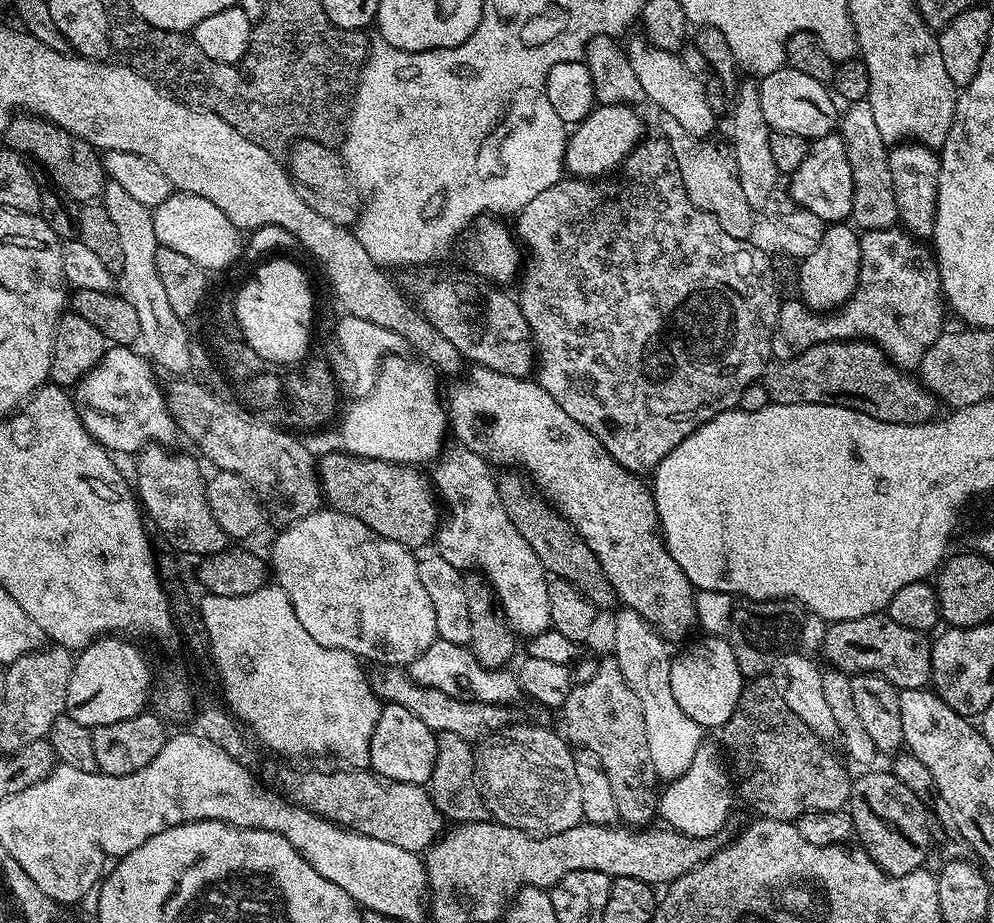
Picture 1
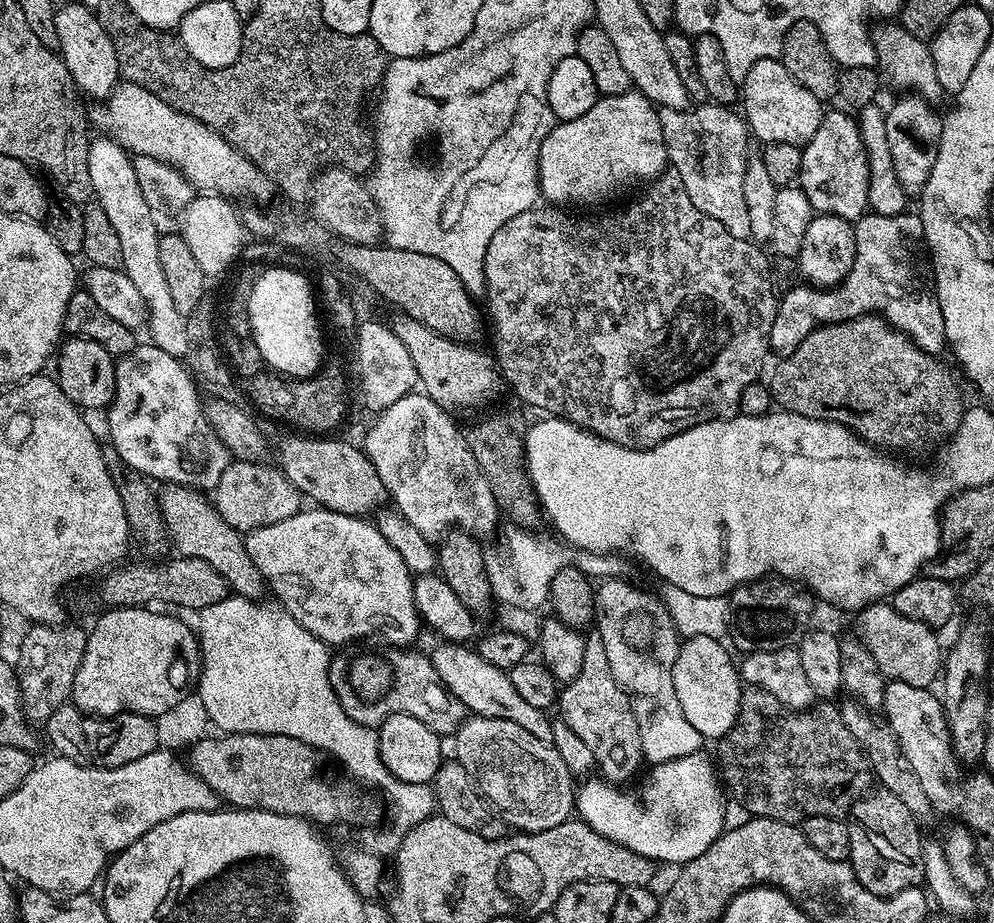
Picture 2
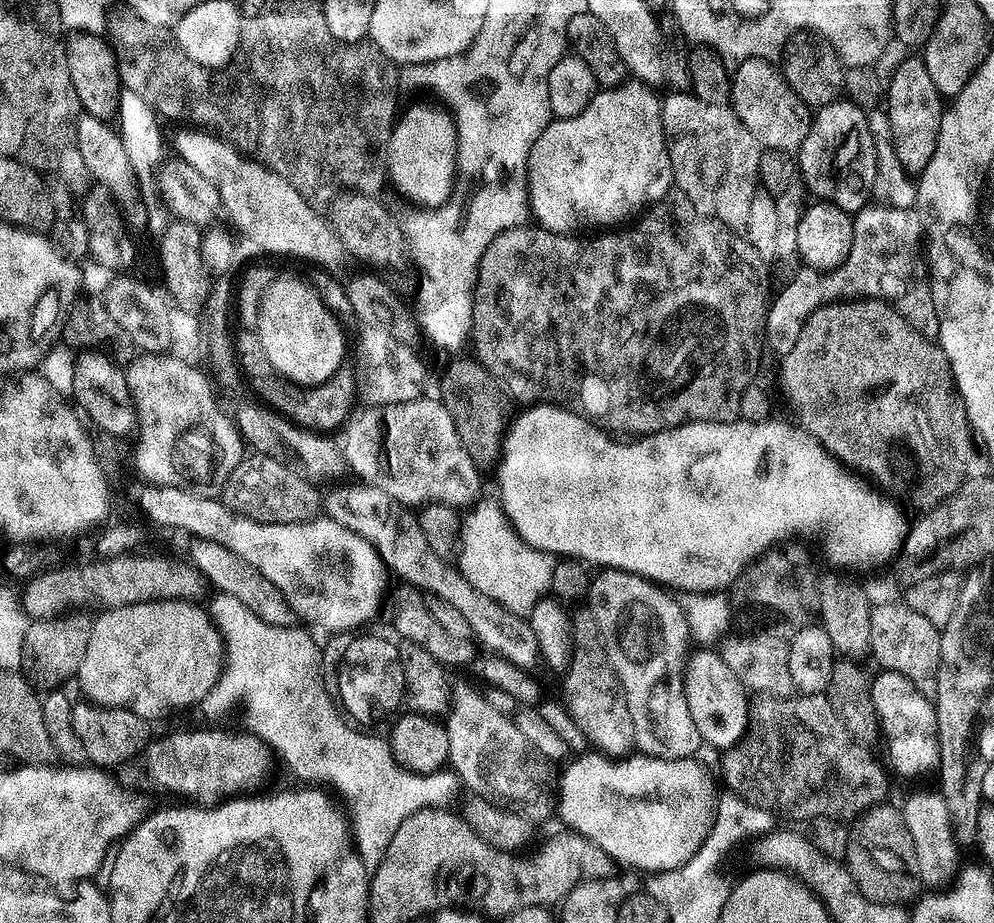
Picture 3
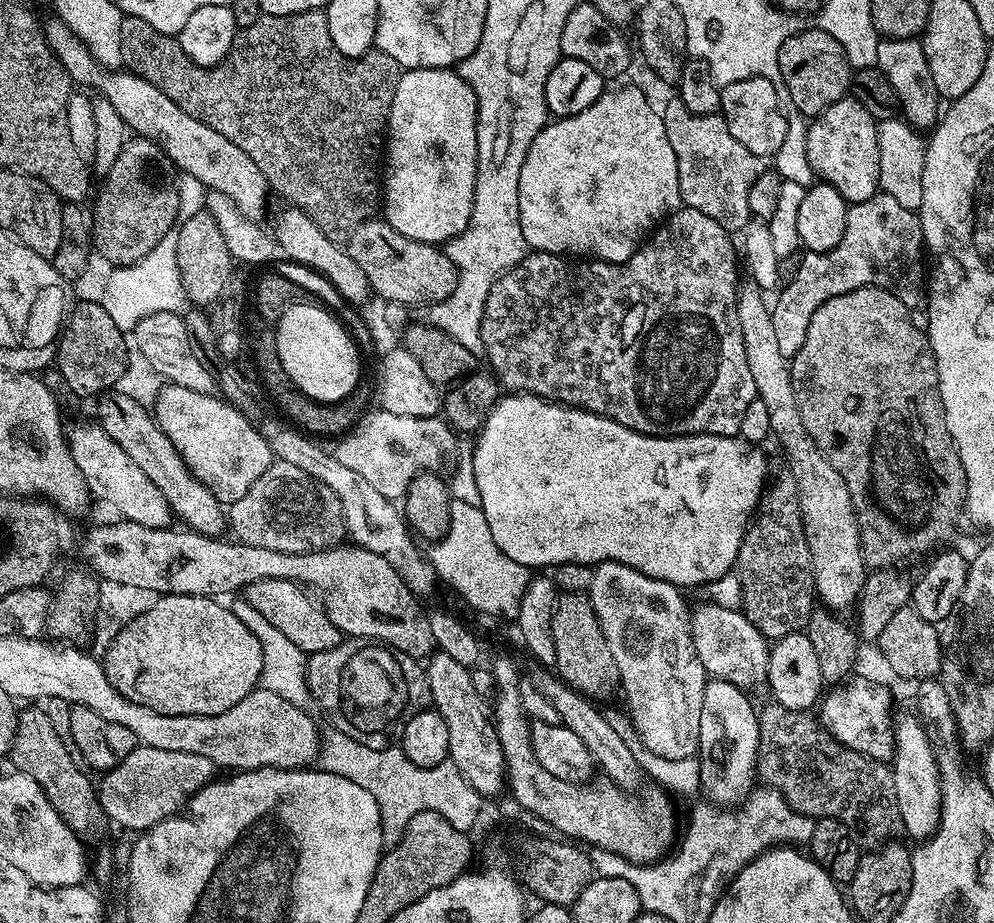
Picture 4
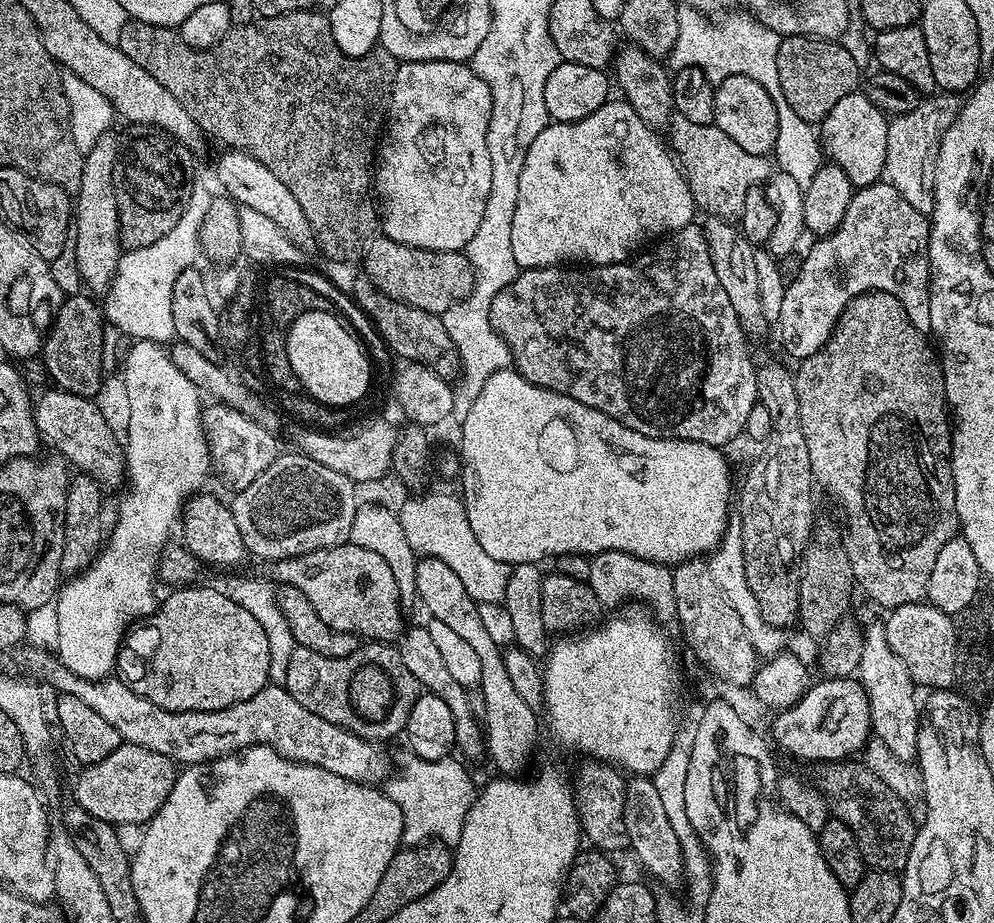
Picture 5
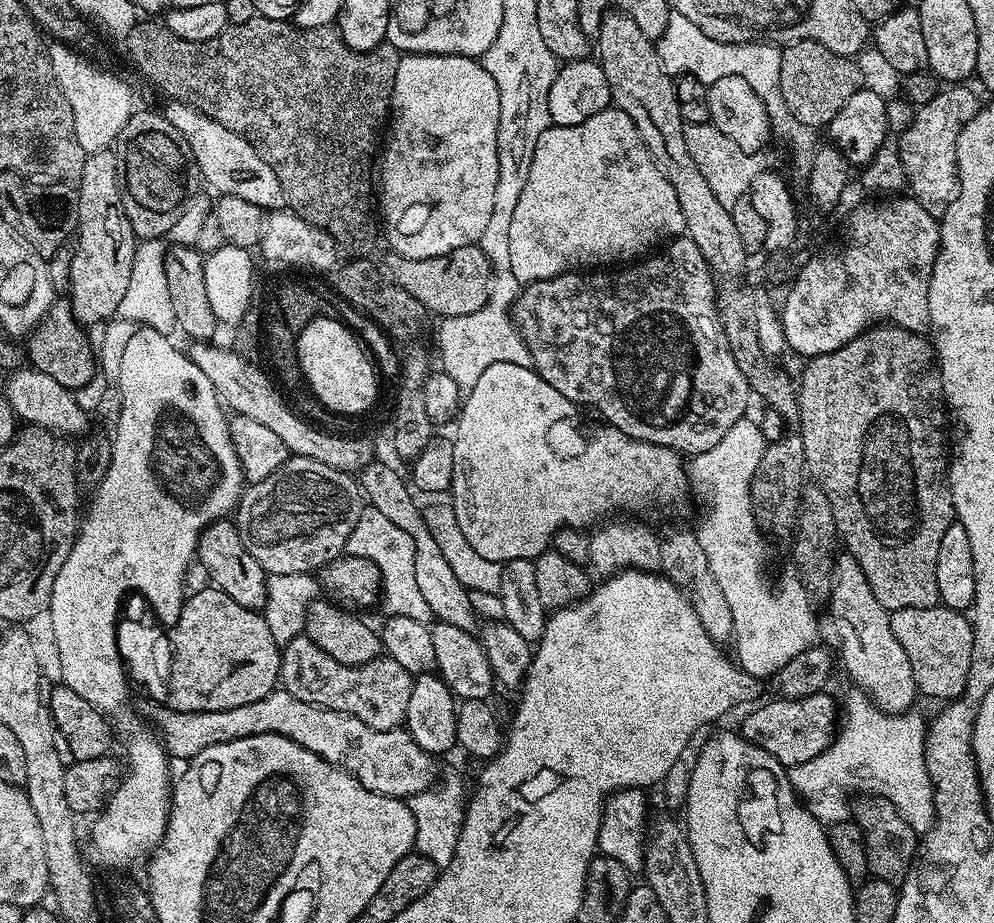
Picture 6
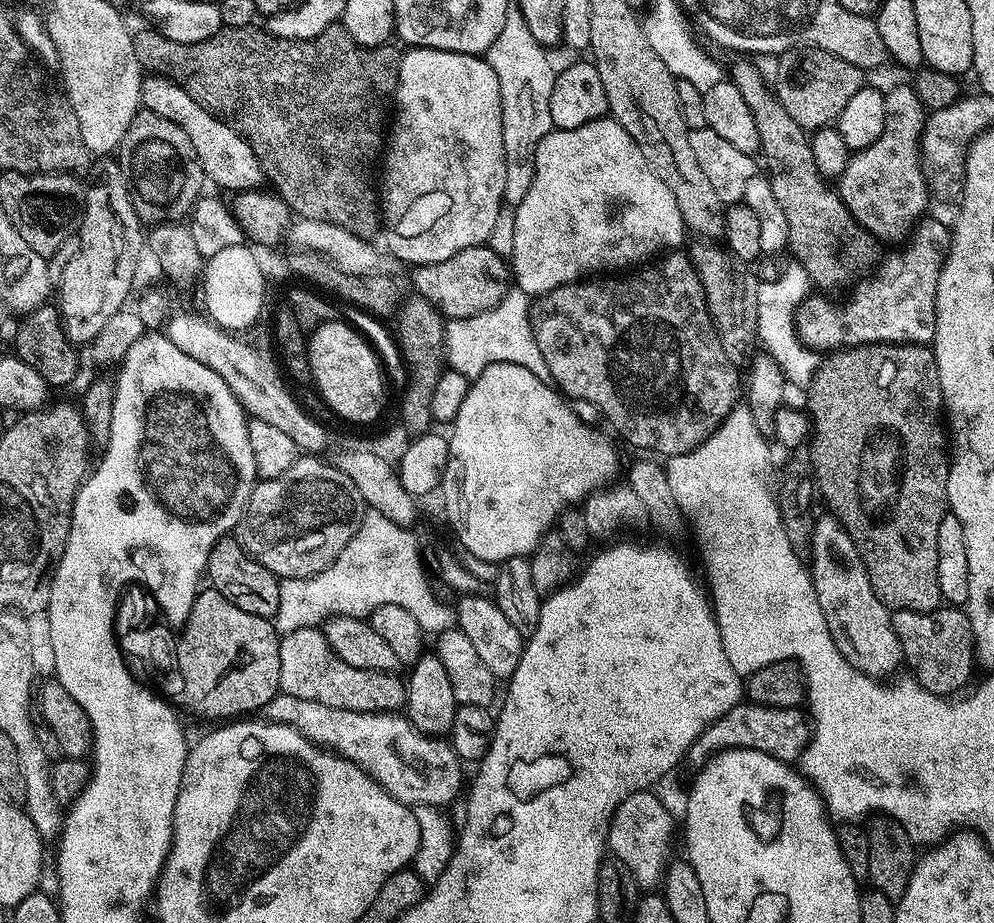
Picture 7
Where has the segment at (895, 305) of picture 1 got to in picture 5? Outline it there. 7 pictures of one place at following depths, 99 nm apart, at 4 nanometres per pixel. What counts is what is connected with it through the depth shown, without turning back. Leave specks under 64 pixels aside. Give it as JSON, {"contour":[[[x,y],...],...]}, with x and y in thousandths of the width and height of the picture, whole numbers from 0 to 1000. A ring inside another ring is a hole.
{"contour":[[[882,197],[858,207],[855,223],[851,223],[851,232],[847,241],[833,256],[826,256],[821,265],[809,277],[801,300],[792,304],[787,336],[783,350],[785,356],[785,373],[798,386],[801,392],[815,388],[815,384],[823,384],[837,365],[845,341],[860,321],[869,316],[890,316],[899,319],[907,327],[915,349],[928,361],[938,360],[936,349],[936,287],[934,285],[934,248],[935,235],[924,232],[899,202],[891,197]]]}

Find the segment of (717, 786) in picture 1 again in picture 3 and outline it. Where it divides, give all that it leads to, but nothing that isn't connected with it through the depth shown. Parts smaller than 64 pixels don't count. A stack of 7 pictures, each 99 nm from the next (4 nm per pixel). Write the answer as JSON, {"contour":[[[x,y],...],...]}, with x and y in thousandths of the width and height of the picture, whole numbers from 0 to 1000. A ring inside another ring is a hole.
{"contour":[[[599,813],[575,822],[559,852],[559,884],[572,900],[598,912],[621,937],[648,943],[650,947],[673,945],[684,940],[705,919],[716,897],[720,855],[701,822],[662,822],[645,815],[615,821]]]}

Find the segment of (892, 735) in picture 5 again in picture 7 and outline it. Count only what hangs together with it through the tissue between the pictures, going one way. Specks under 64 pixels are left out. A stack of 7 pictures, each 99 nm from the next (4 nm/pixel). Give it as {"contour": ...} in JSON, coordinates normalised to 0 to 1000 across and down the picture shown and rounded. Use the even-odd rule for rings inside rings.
{"contour":[[[828,557],[829,559],[822,558],[817,564],[817,583],[815,586],[815,595],[817,594],[817,611],[815,607],[815,619],[817,621],[817,634],[819,635],[819,644],[823,644],[823,657],[827,657],[827,665],[831,670],[831,674],[835,678],[835,687],[839,691],[841,697],[841,703],[843,703],[847,710],[851,713],[851,717],[855,717],[863,726],[874,730],[889,730],[885,728],[897,728],[900,729],[901,723],[906,723],[907,712],[905,710],[905,697],[903,691],[899,687],[899,678],[897,677],[897,663],[892,659],[887,651],[879,644],[879,635],[875,631],[875,622],[871,618],[871,613],[867,609],[867,605],[863,600],[863,592],[859,592],[857,581],[845,569],[844,563],[836,557]]]}

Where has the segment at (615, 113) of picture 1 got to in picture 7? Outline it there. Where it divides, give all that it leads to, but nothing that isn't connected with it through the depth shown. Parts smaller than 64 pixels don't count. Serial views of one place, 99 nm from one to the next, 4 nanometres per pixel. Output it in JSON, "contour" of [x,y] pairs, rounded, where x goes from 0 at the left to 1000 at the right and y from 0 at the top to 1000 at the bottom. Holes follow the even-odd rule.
{"contour":[[[615,128],[590,132],[590,137],[577,141],[561,139],[550,143],[539,159],[537,197],[533,197],[529,215],[518,222],[517,229],[517,271],[513,289],[518,311],[524,312],[532,323],[542,323],[561,310],[577,308],[601,297],[619,296],[616,295],[619,290],[635,291],[659,278],[664,268],[683,270],[690,255],[686,228],[682,228],[674,202],[670,202],[654,176],[650,176],[650,167],[642,163],[642,154]]]}

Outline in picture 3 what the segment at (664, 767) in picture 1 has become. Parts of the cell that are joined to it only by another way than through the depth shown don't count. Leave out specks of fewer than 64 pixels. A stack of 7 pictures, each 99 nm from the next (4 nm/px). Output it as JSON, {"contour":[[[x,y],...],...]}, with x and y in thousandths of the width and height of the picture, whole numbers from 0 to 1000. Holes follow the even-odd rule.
{"contour":[[[610,615],[595,625],[590,647],[590,658],[596,662],[608,692],[608,703],[616,718],[618,730],[628,745],[630,765],[634,765],[634,778],[638,778],[639,809],[651,819],[662,822],[690,822],[699,820],[706,810],[702,787],[694,776],[694,765],[688,746],[688,725],[692,722],[694,690],[690,670],[686,665],[683,649],[673,638],[657,633],[640,620],[628,620],[625,615]]]}

